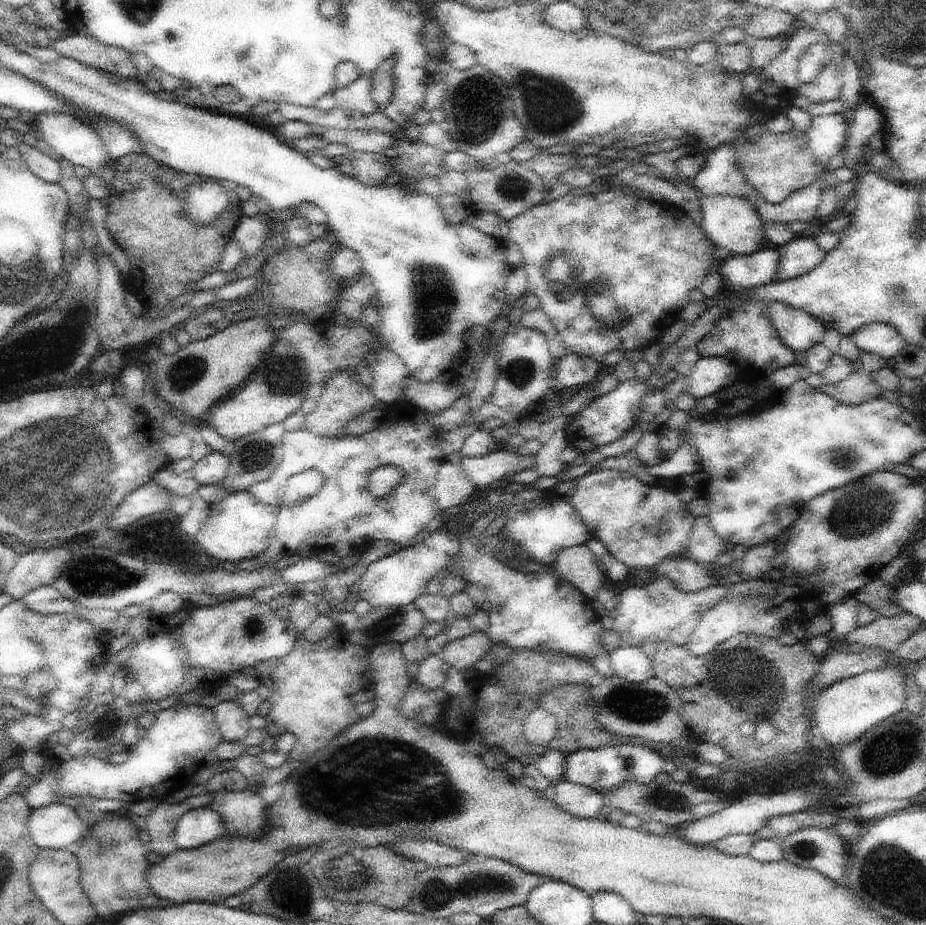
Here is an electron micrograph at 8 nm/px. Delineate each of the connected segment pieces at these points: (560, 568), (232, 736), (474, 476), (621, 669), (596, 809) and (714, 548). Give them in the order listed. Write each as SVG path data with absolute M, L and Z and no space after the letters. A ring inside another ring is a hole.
M586 544L563 550L554 561L552 568L562 580L575 586L592 600L596 599L596 591L607 580L602 566Z
M224 701L214 707L215 721L228 742L243 741L250 728L250 717L239 701Z
M503 445L489 455L480 458L465 457L462 464L466 474L475 482L478 491L484 490L502 476L518 474L537 465L536 455L516 454L516 450Z
M620 644L620 647L609 655L616 675L631 683L640 684L655 676L653 662L640 646L625 647Z
M564 779L556 786L554 802L562 810L577 817L594 819L600 816L600 808L604 805L602 794L593 788L573 783Z
M709 515L695 518L686 550L690 558L712 566L725 550L724 544L725 540L714 530Z

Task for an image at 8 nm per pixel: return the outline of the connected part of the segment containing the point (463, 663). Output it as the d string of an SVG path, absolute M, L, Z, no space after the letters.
M474 631L466 638L450 641L441 655L450 668L465 671L470 667L476 668L492 645L492 640L484 631Z

